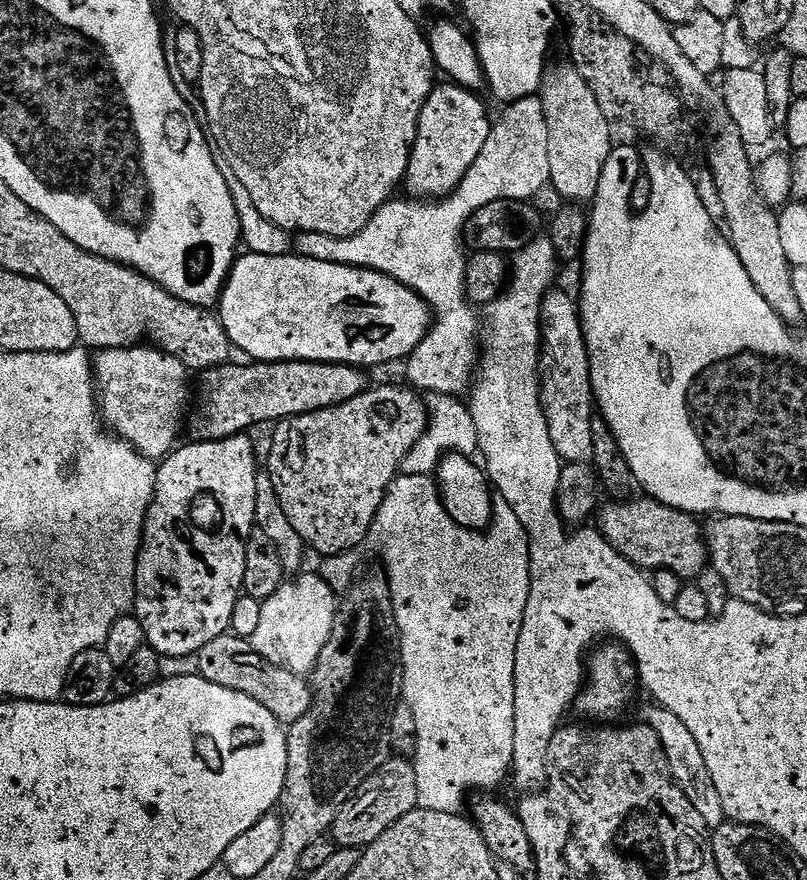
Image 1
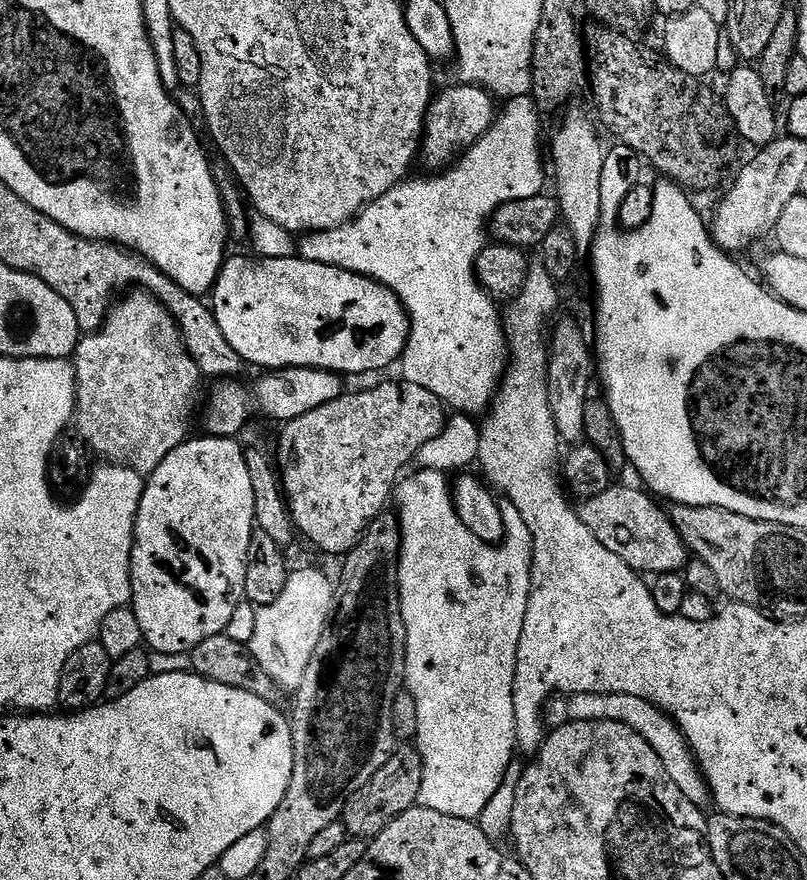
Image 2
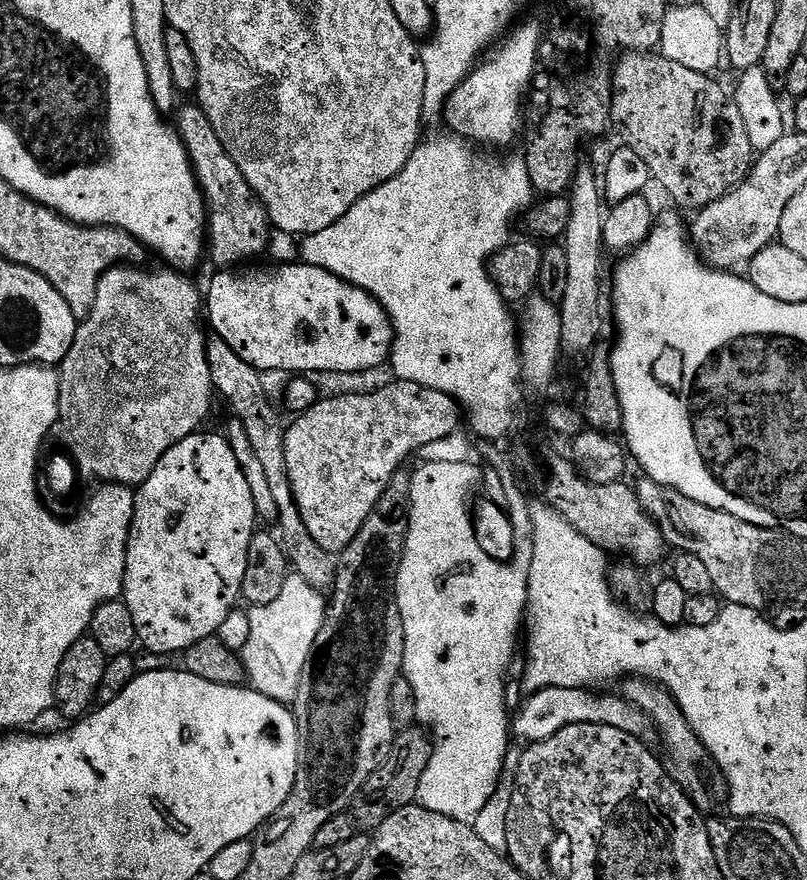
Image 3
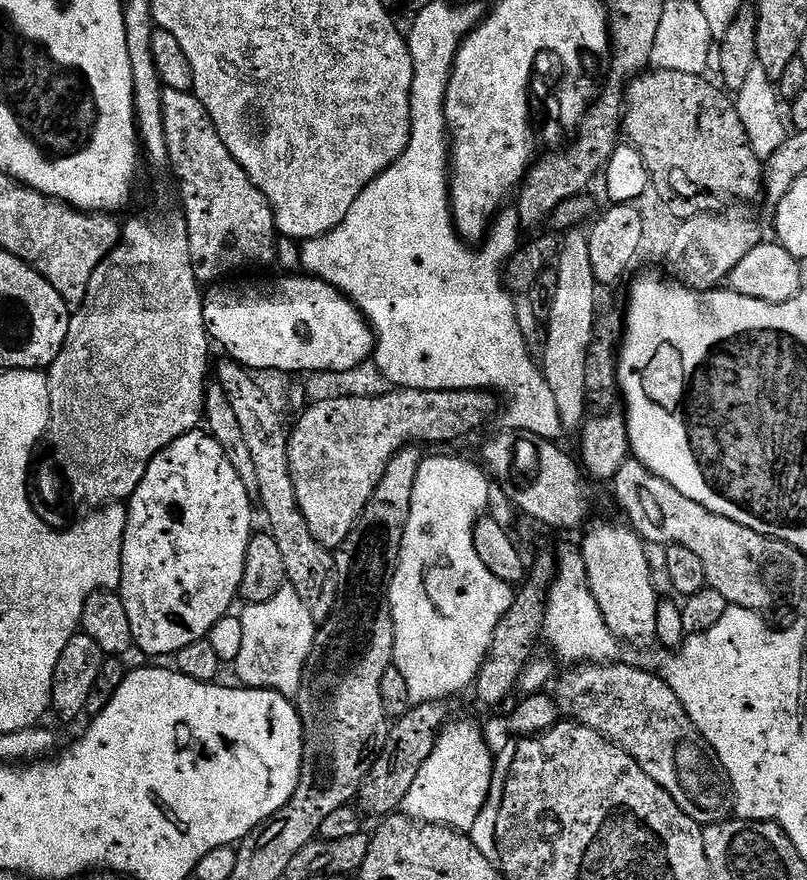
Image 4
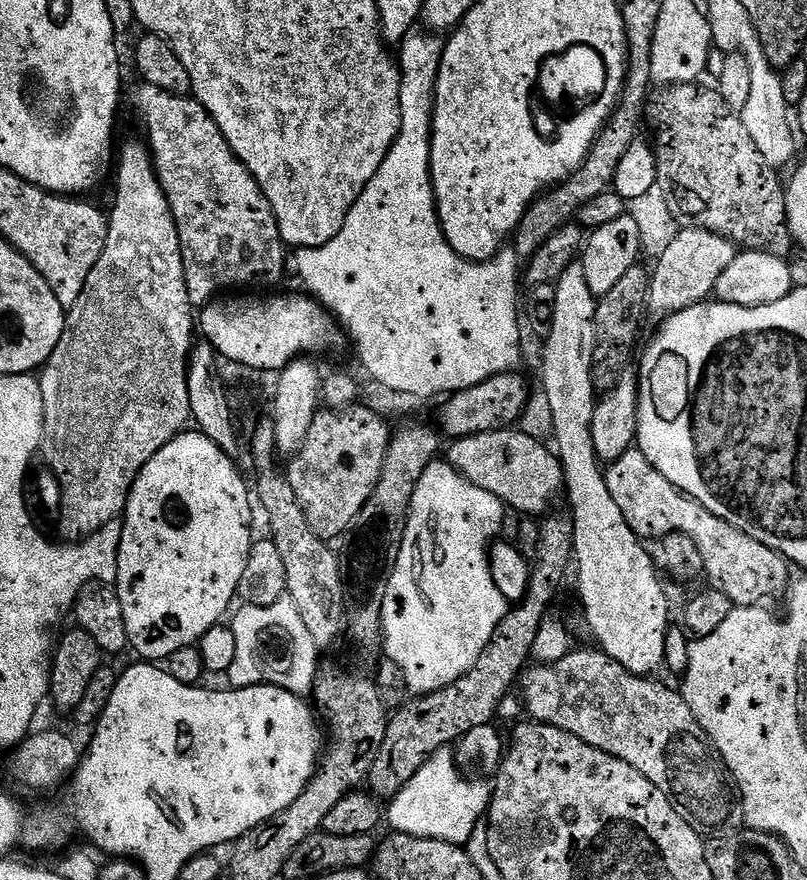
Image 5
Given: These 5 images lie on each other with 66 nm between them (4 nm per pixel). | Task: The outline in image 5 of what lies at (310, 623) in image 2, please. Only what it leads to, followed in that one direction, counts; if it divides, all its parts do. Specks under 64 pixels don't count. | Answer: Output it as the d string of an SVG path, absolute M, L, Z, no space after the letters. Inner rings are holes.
M290 598L274 602L274 606L244 604L235 609L236 617L230 620L234 642L238 650L234 654L234 666L226 674L232 688L249 688L252 684L269 684L292 692L301 698L307 697L316 687L318 649L298 606Z

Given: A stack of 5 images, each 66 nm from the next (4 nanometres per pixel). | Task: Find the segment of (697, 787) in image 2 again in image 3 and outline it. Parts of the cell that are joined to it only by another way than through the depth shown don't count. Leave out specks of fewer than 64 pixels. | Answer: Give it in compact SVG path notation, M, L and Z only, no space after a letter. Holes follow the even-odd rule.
M546 687L541 691L531 693L520 712L512 720L513 735L521 736L524 742L536 743L545 741L558 734L566 726L574 725L604 725L613 726L632 737L645 739L650 718L635 704L630 704L622 696L594 696L591 689L570 687Z

